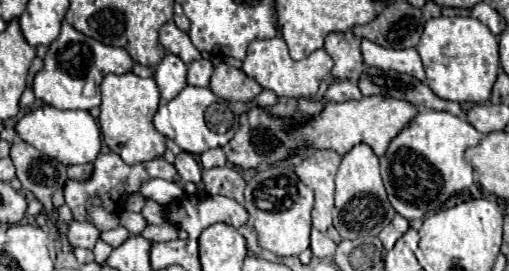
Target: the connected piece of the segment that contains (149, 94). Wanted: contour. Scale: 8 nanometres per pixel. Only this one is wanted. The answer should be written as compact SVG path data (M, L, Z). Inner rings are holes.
M108 74L100 84L100 130L108 148L118 154L126 164L140 164L164 156L166 138L154 128L152 118L160 106L160 92L154 78L140 78L136 74Z

